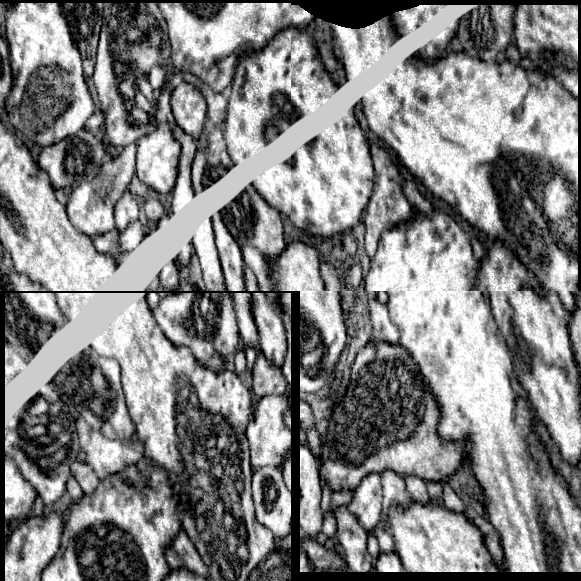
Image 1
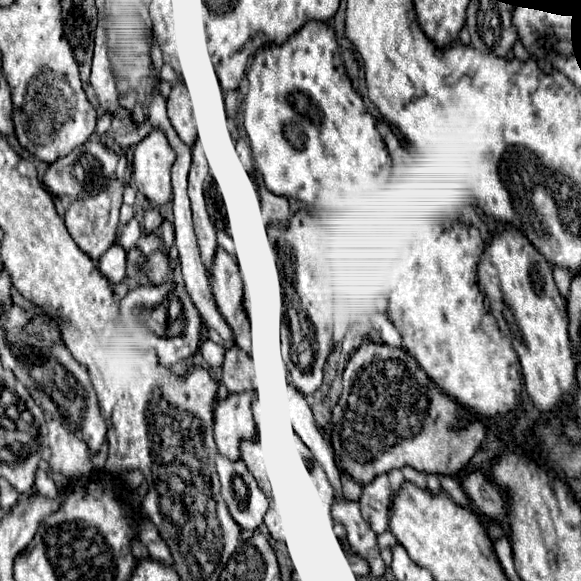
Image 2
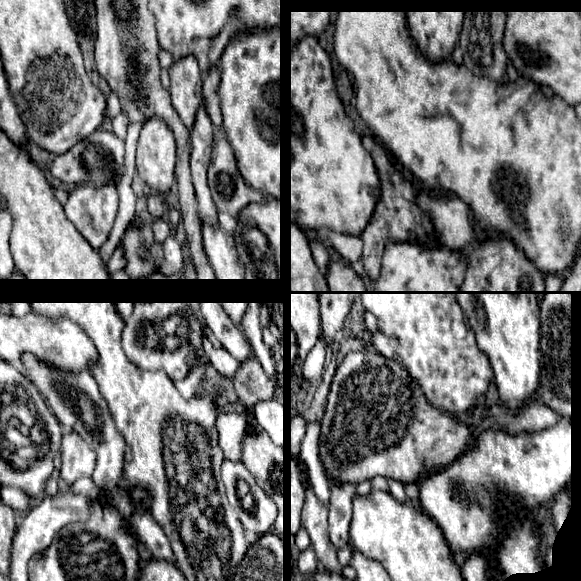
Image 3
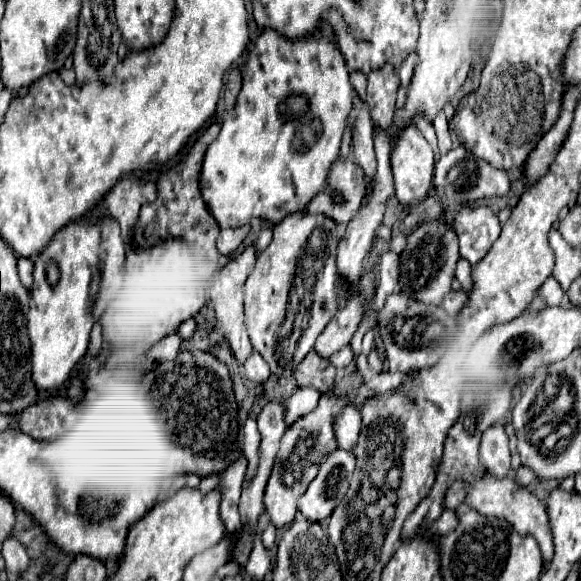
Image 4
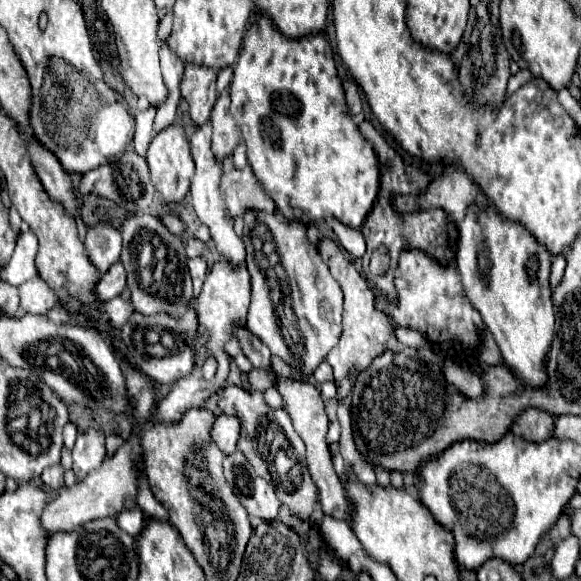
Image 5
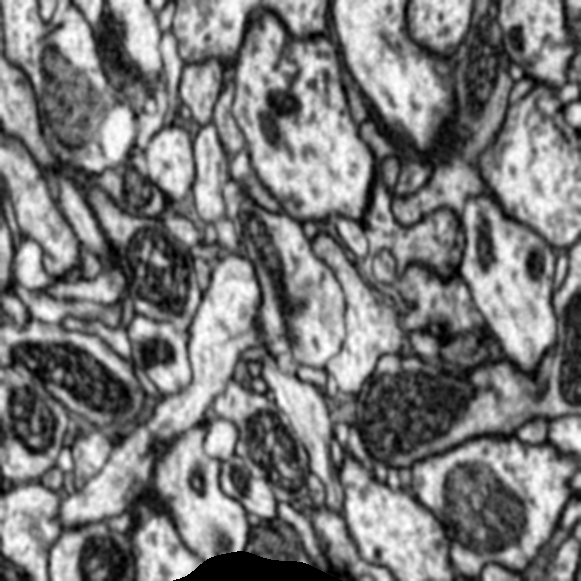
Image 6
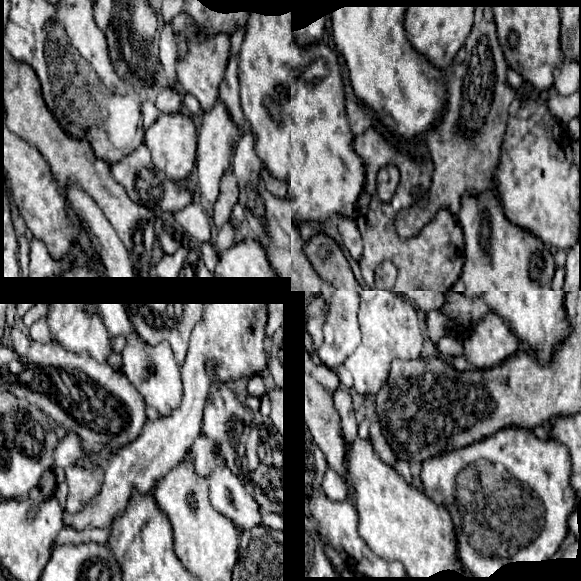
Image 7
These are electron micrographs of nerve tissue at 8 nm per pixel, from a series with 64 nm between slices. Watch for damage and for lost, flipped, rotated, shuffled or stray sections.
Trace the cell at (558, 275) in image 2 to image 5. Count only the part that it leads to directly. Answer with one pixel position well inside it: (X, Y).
(558, 266)

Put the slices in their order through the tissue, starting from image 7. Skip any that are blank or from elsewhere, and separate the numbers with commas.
7, 6, 5, 4, 3, 2, 1

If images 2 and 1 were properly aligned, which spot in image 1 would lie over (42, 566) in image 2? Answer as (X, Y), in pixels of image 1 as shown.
(74, 571)

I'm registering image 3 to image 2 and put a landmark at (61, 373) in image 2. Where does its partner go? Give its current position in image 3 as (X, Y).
(72, 380)

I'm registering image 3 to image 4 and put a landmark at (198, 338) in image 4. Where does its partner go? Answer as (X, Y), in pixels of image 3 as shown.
(371, 341)

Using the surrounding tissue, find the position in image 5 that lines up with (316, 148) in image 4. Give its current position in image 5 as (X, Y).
(264, 148)

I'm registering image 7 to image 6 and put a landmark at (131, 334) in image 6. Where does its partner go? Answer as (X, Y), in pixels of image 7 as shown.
(123, 347)

